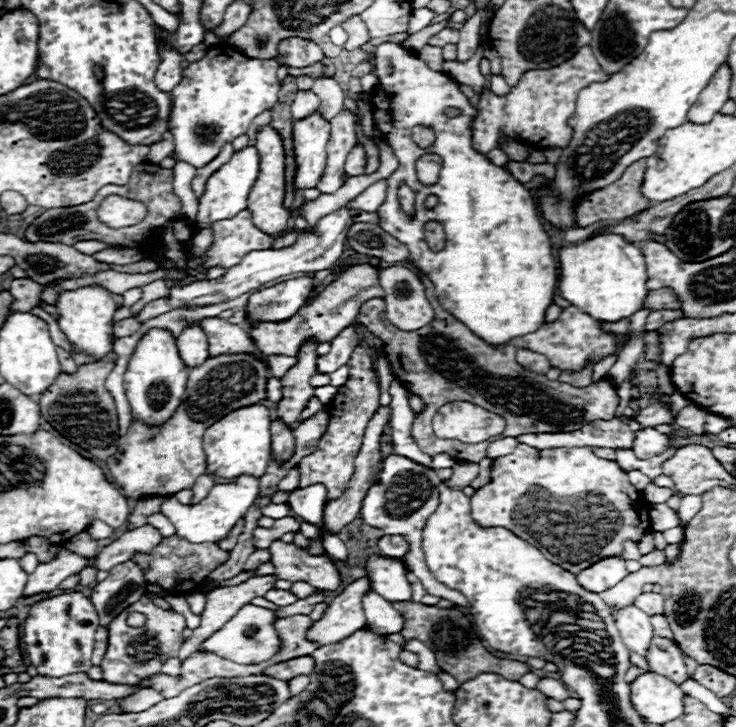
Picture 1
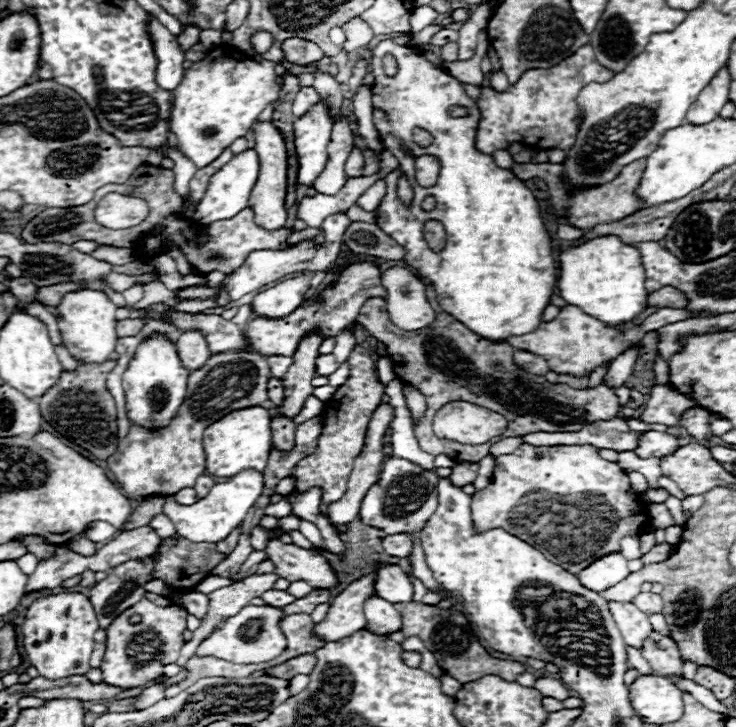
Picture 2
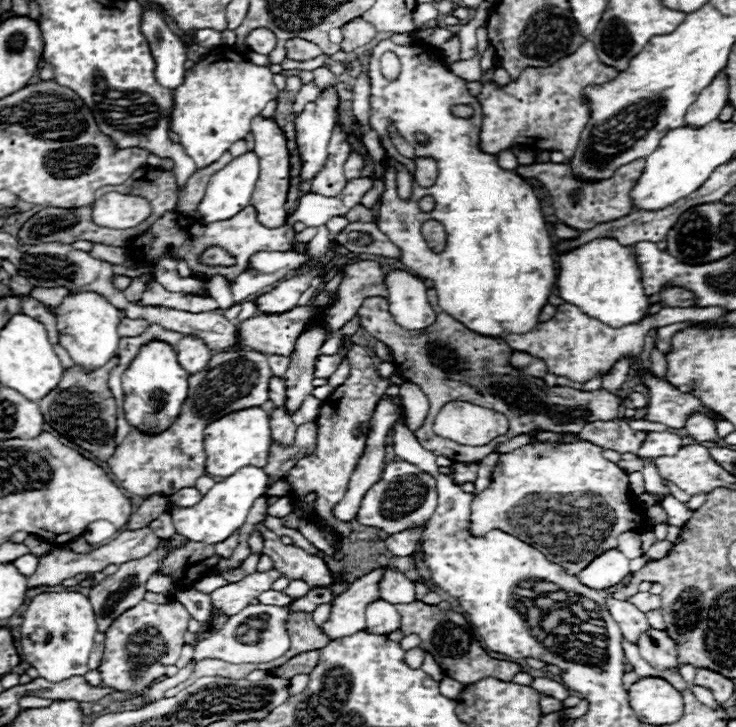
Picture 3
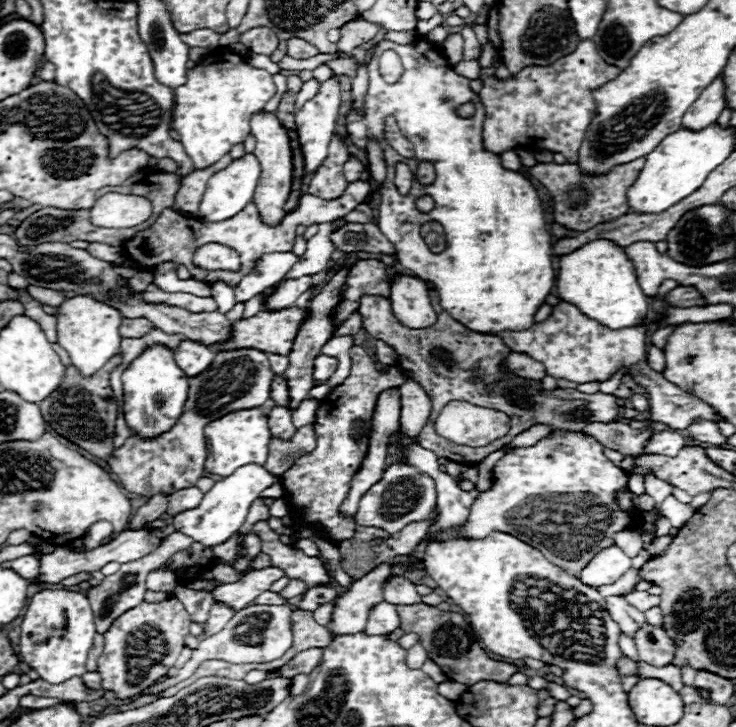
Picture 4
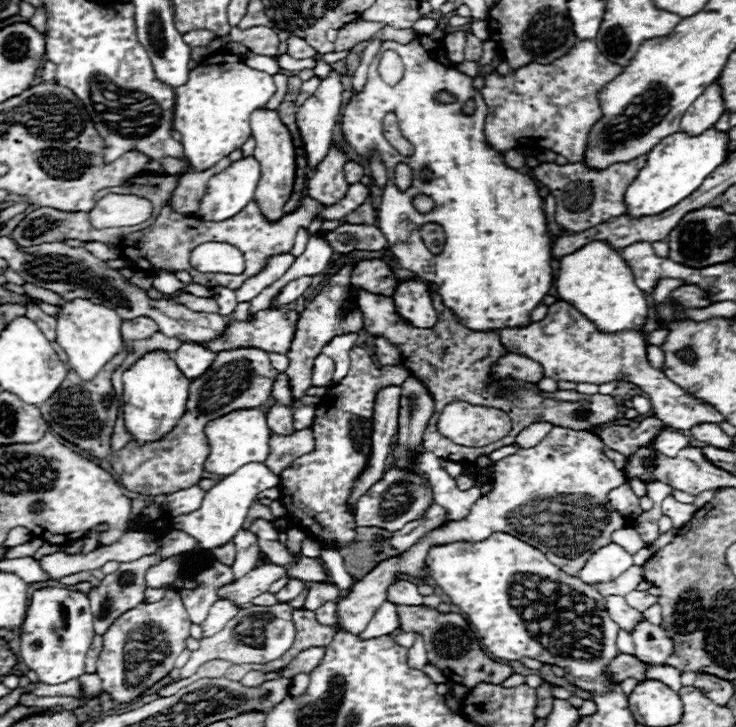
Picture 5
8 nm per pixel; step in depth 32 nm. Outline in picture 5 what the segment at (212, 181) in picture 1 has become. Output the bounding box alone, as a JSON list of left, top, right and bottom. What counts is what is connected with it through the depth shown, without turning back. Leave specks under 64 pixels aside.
[198,156,260,221]

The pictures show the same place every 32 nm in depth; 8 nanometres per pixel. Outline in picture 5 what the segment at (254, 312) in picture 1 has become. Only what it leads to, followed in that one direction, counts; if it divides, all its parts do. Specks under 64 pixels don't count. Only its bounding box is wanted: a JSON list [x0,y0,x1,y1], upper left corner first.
[274,276,312,306]

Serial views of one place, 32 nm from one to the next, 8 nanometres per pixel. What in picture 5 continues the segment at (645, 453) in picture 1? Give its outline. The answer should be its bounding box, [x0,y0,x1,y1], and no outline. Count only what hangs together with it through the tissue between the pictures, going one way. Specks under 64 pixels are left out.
[652,430,690,456]

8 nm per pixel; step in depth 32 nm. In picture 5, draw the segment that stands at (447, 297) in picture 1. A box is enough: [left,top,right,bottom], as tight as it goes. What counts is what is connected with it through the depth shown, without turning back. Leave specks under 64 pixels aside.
[342,34,552,330]

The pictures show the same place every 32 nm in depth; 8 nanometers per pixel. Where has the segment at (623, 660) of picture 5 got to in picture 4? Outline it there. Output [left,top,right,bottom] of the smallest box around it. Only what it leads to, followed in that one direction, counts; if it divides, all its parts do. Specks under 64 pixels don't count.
[616,656,638,678]

